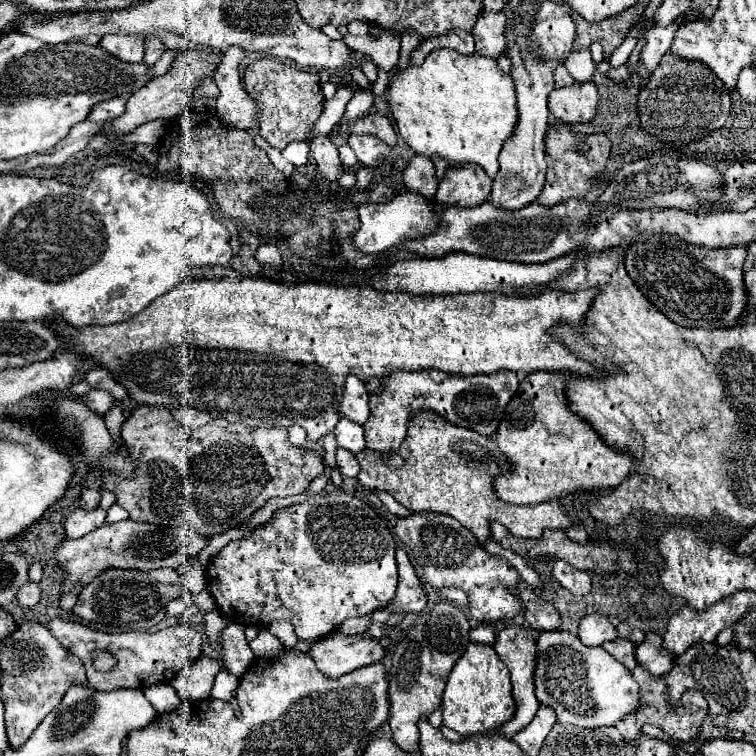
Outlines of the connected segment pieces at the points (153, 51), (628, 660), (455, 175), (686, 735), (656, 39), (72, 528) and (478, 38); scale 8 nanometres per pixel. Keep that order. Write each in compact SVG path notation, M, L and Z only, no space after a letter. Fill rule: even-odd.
M151 36L151 38L145 40L145 58L143 58L143 60L145 60L149 66L153 66L153 64L161 58L161 54L163 54L165 50L167 50L165 44L163 44L159 38Z
M617 638L613 642L605 642L603 648L607 652L611 652L621 664L627 664L629 670L633 670L637 666L637 660L635 660L635 644L627 638Z
M459 164L459 168L447 168L443 180L439 180L435 200L457 208L473 208L487 200L491 192L491 178L477 164Z
M637 666L633 670L633 676L641 686L641 708L639 708L639 712L635 712L635 714L631 714L631 716L627 716L627 718L623 718L621 722L615 724L619 728L623 740L627 740L627 742L636 740L641 732L641 727L647 722L651 726L661 728L671 738L681 740L681 742L687 742L687 740L691 740L691 738L701 734L701 722L707 716L707 700L703 698L701 692L687 690L687 692L683 692L679 704L669 704L669 702L665 702L663 676L651 676L651 672L647 672L643 666Z
M681 14L673 24L669 24L665 30L659 30L659 26L651 26L645 34L645 46L641 50L641 64L653 72L653 68L659 64L663 52L667 52L671 48L671 40L675 38L675 28L691 22L693 16L691 14Z
M75 508L67 518L65 518L65 534L69 540L81 538L87 532L93 532L95 528L101 528L105 524L105 510L95 508L95 510L83 510Z
M483 12L483 14L479 16L479 20L477 20L475 28L473 28L473 38L475 38L475 48L477 48L477 52L483 54L483 56L491 56L491 58L497 58L497 56L505 54L505 52L507 52L507 46L505 46L505 14L503 14L503 12ZM485 18L493 18L495 24L479 22L479 20L485 20Z

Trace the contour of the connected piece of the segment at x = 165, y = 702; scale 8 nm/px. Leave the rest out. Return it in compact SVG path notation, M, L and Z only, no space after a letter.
M155 684L155 686L145 688L143 692L151 694L151 704L159 714L161 712L173 712L173 708L181 702L181 698L177 696L177 692L171 684Z

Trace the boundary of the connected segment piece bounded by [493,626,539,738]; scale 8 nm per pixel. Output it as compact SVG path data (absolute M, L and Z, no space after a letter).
M505 626L499 634L497 634L497 642L493 644L495 652L499 654L499 658L503 660L503 664L509 668L511 672L511 684L513 684L513 698L517 704L515 716L513 720L509 720L507 724L501 726L501 734L511 738L515 732L519 732L523 726L527 726L533 716L539 710L539 702L535 706L535 684L533 684L533 674L535 674L535 636L531 630L521 628L521 626Z

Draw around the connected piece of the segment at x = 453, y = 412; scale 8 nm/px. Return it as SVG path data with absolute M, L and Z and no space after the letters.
M439 370L423 372L395 372L387 380L381 380L379 392L371 394L371 416L363 424L367 446L381 452L395 452L405 438L407 420L417 410L435 410L443 418L463 428L471 428L481 436L495 436L499 422L503 420L505 406L519 388L519 380L511 370L499 370L493 374L453 376Z

